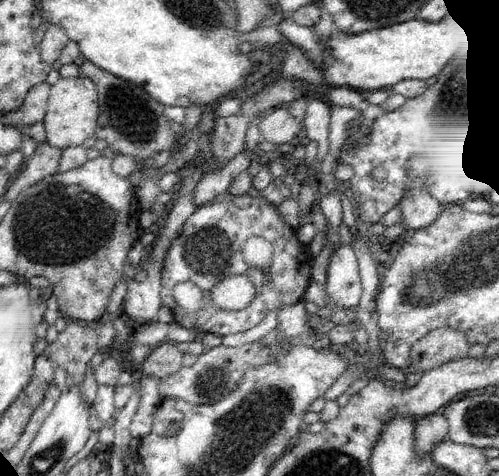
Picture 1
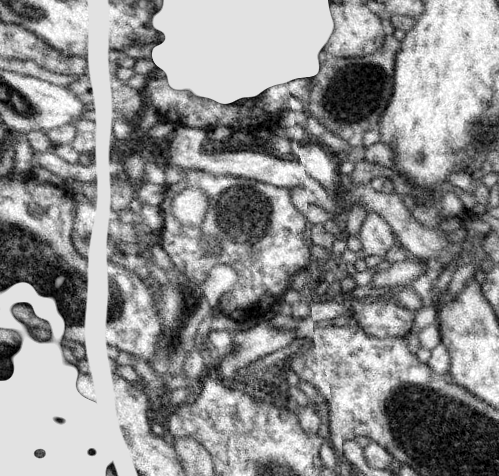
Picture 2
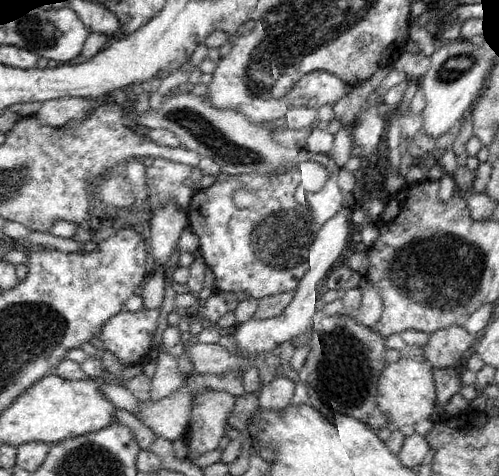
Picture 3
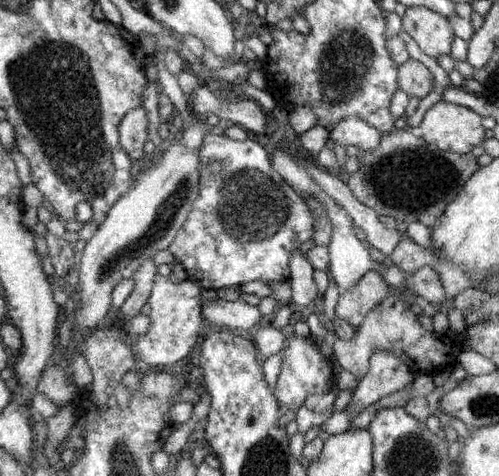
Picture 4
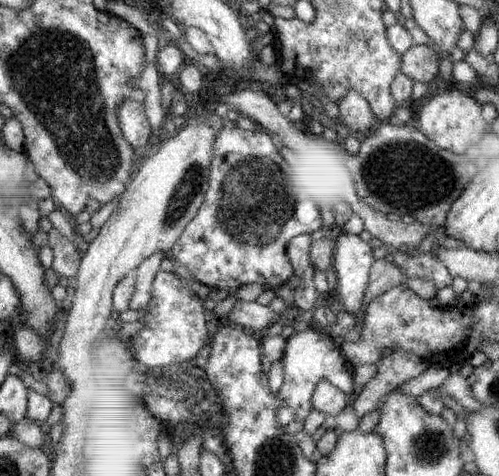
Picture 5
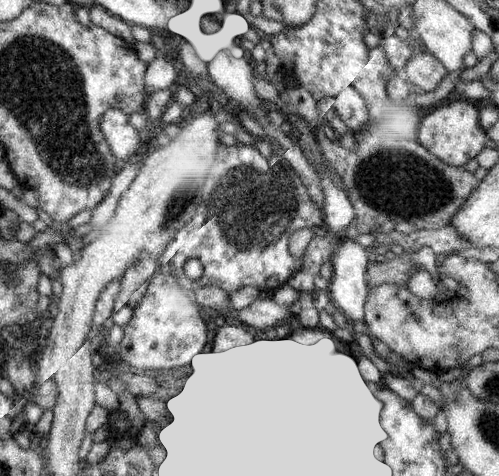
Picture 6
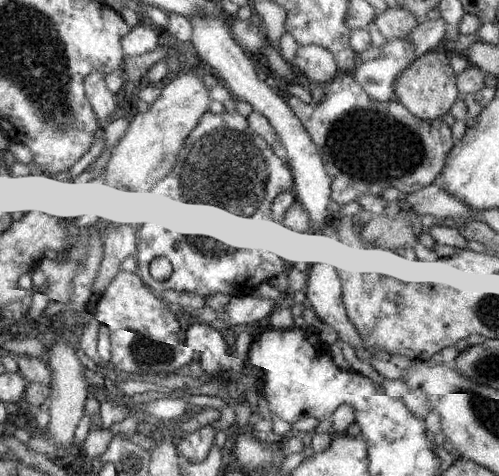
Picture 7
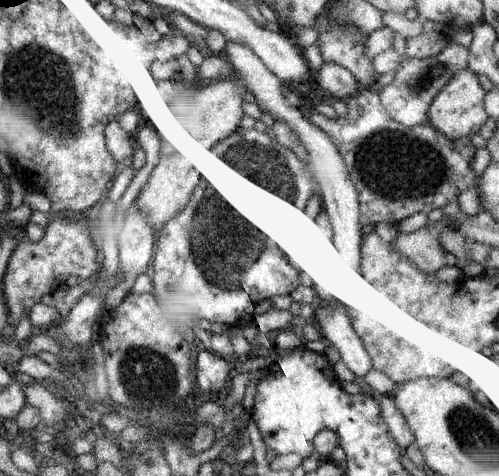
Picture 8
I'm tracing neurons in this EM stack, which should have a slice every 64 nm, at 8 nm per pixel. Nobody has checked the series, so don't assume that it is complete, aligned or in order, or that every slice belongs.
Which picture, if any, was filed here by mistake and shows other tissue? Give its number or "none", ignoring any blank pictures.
none

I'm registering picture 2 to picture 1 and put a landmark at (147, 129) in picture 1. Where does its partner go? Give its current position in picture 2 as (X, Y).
(347, 111)

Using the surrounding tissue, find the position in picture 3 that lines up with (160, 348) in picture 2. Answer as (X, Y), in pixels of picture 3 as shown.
(197, 113)

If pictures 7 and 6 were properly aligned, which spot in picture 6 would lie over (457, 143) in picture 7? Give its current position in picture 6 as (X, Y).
(480, 185)

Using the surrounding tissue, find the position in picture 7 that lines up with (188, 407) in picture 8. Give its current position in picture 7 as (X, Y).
(193, 381)

